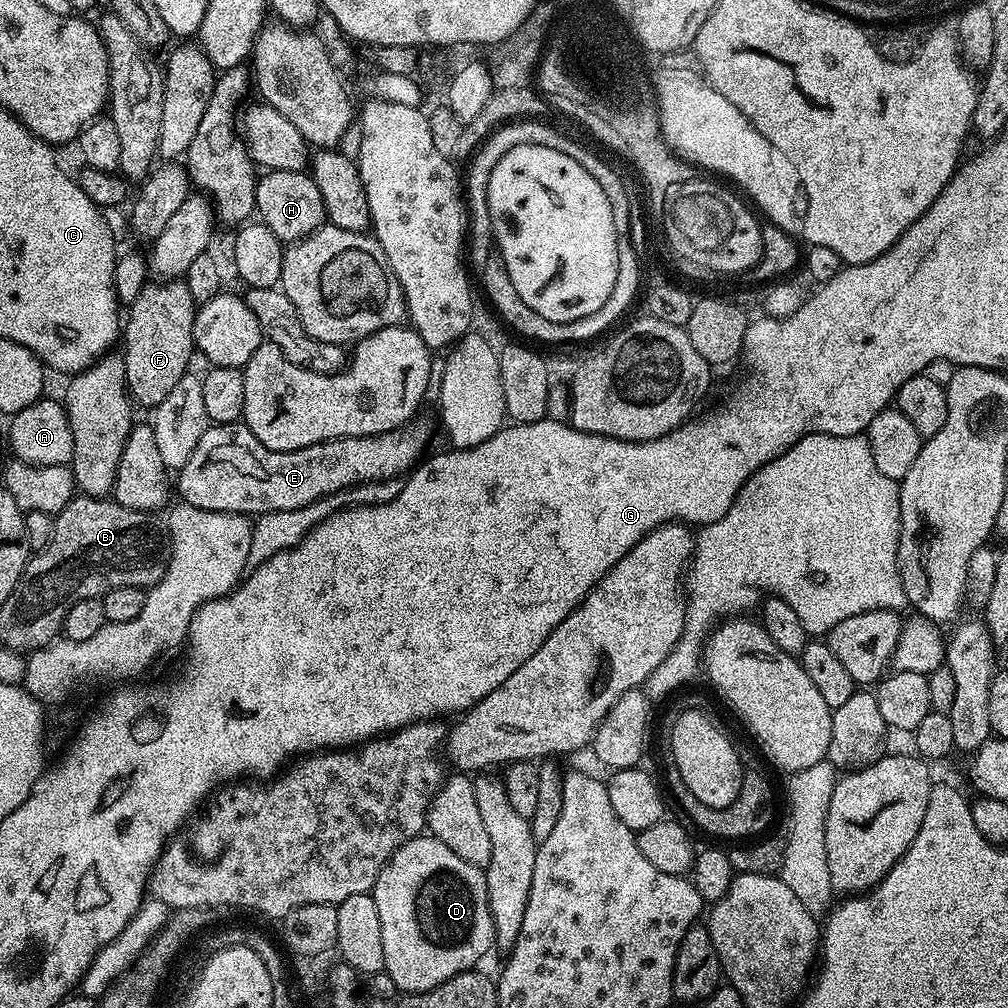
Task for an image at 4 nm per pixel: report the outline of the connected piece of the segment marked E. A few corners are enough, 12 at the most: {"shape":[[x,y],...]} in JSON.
{"shape":[[212,424],[174,488],[198,510],[298,510],[400,478],[426,429],[283,452]]}

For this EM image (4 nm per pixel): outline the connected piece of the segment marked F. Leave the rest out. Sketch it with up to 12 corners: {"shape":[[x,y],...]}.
{"shape":[[143,285],[122,324],[131,399],[155,410],[189,375],[198,307]]}

